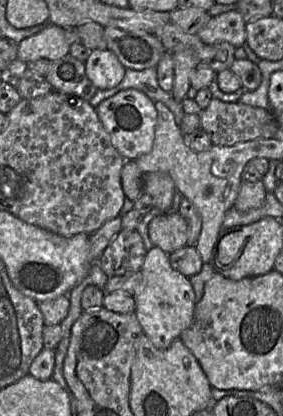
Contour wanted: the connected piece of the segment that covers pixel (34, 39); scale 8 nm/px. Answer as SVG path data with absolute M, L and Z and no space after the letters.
M49 23L39 33L18 43L17 59L26 63L37 59L55 61L68 55L69 49L64 29Z

